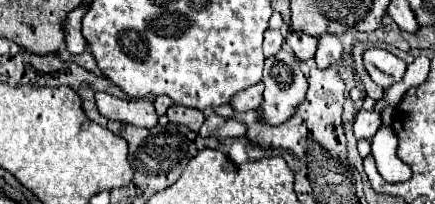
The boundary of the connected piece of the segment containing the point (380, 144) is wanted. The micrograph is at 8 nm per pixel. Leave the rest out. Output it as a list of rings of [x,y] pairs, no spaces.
[[[381,126],[371,140],[371,154],[386,182],[406,182],[412,176],[412,170],[396,156],[396,146],[398,140],[390,126]]]

